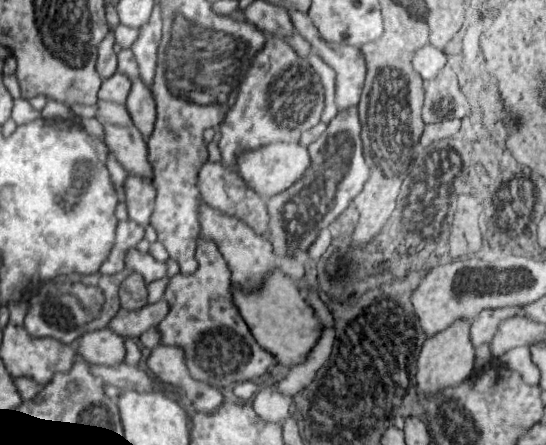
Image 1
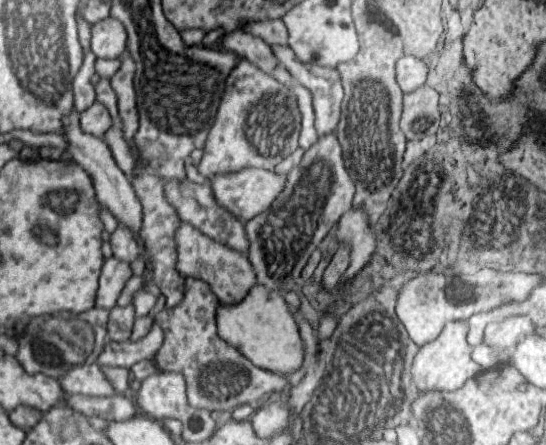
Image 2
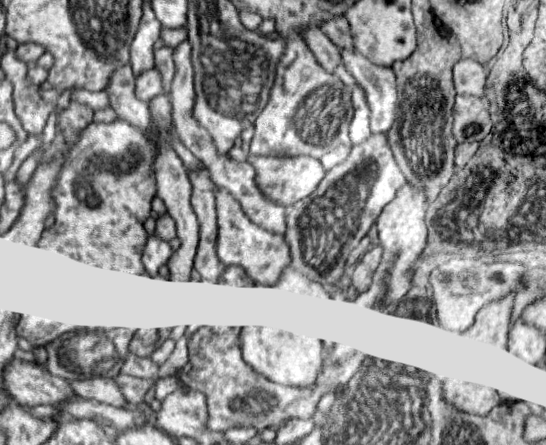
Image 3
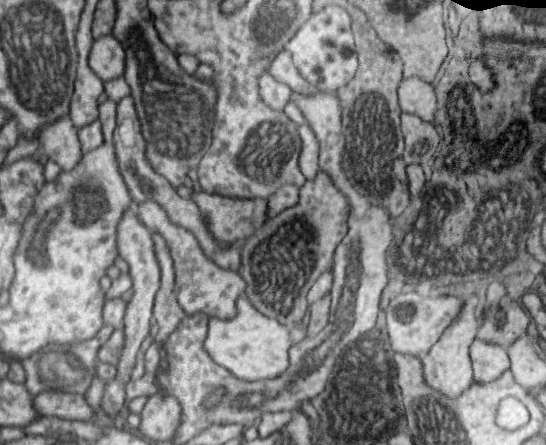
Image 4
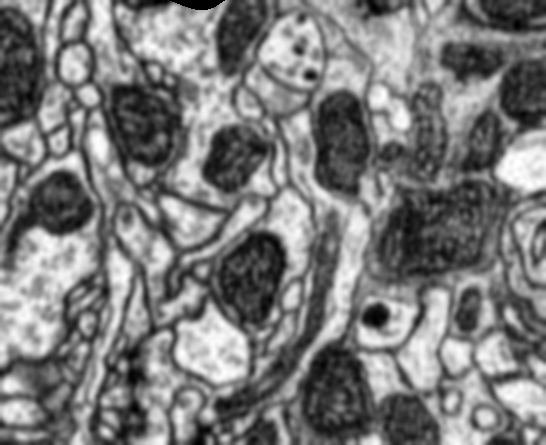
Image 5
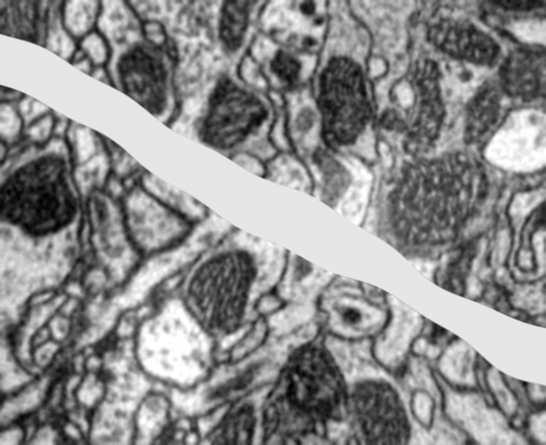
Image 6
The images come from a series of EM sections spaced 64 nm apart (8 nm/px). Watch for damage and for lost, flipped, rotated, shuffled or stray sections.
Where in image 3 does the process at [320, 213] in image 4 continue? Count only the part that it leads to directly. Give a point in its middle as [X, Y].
[323, 228]

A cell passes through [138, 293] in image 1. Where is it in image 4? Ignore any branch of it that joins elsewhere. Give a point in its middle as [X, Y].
[108, 354]

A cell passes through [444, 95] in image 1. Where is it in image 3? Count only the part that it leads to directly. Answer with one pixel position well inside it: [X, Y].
[472, 121]

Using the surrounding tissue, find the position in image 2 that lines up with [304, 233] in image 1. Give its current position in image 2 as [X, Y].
[291, 255]

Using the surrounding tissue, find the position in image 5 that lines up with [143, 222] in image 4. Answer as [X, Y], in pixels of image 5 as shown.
[114, 230]

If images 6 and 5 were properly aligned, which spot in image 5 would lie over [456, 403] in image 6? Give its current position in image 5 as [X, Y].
[489, 384]

